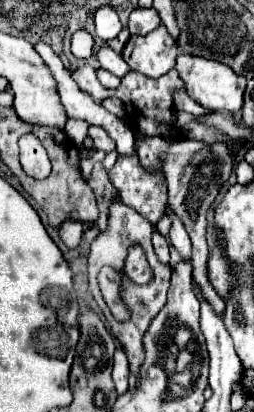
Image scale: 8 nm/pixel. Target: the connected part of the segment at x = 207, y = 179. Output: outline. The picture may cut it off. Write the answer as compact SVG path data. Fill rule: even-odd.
M135 132L136 150L140 164L147 167L164 167L166 183L168 183L168 203L174 213L182 219L190 239L192 239L192 265L194 265L194 281L202 289L202 299L210 303L214 313L224 313L224 299L218 297L210 279L206 277L206 261L208 261L208 245L206 245L206 213L214 203L218 189L224 181L228 181L234 157L230 155L224 143L214 143L208 147L202 141L194 139L178 139L176 143L166 145L162 137L148 137ZM162 159L162 161L160 161Z

